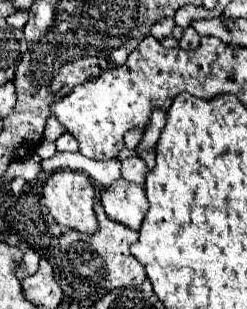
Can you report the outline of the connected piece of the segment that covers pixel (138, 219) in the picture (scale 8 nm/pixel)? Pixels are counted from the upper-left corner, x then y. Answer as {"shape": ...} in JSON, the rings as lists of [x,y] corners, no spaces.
{"shape":[[[127,180],[113,182],[101,196],[101,204],[107,216],[115,222],[129,226],[131,230],[139,230],[145,212],[149,210],[149,202],[143,186],[131,184]]]}

